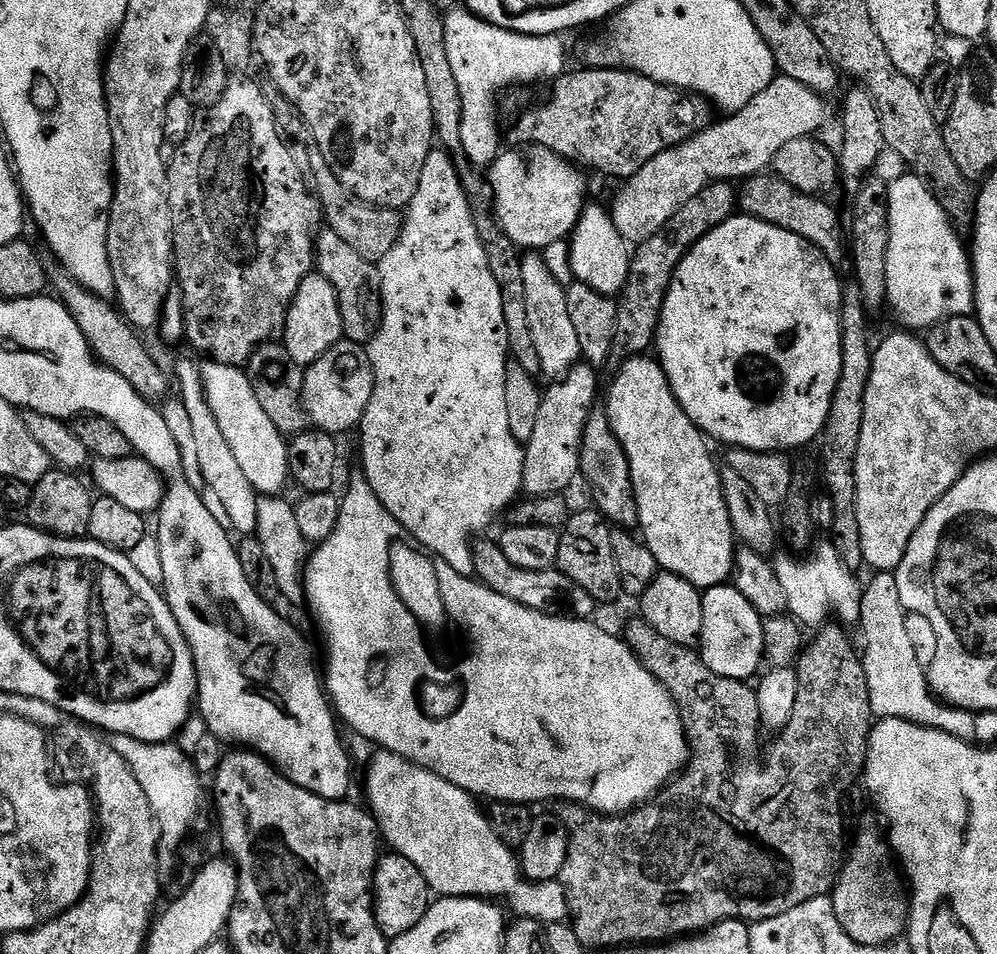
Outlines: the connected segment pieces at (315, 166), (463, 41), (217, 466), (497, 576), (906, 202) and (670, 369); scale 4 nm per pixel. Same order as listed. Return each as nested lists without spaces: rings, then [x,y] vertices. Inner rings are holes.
[[[315,142],[309,143],[306,168],[310,173],[311,183],[314,185],[315,199],[320,201],[322,220],[326,227],[334,230],[334,234],[338,234],[338,238],[343,238],[354,251],[362,254],[362,258],[373,262],[386,258],[386,254],[400,237],[401,213],[399,211],[396,213],[392,209],[395,207],[385,206],[380,202],[353,198],[347,186],[341,182],[337,169],[328,165],[326,154],[322,154],[322,150]],[[314,183],[316,183],[316,188]]]
[[[464,6],[449,9],[444,16],[446,30],[446,56],[457,79],[459,94],[462,97],[462,148],[465,159],[475,167],[489,167],[499,156],[502,145],[502,132],[496,118],[496,96],[498,92],[512,84],[536,82],[544,77],[555,80],[564,74],[566,65],[566,48],[559,35],[520,35],[516,31],[494,26],[474,15]]]
[[[180,360],[176,364],[176,376],[174,372],[174,380],[180,383],[180,391],[178,391],[178,397],[182,403],[185,404],[187,413],[191,417],[192,433],[195,435],[195,443],[197,447],[197,453],[199,456],[200,471],[204,476],[206,487],[214,491],[219,500],[222,501],[223,507],[227,511],[227,515],[230,518],[230,528],[237,535],[248,536],[255,533],[257,526],[257,502],[258,494],[250,486],[250,482],[246,479],[246,474],[243,473],[243,469],[239,467],[239,463],[235,460],[234,454],[231,453],[229,444],[226,442],[225,436],[222,434],[222,430],[218,427],[218,418],[214,418],[214,410],[210,410],[210,402],[206,398],[206,390],[202,386],[202,378],[200,377],[200,364],[197,361],[192,360]]]
[[[495,539],[480,540],[474,544],[472,557],[476,567],[476,576],[481,584],[485,584],[490,590],[502,594],[502,598],[510,598],[510,602],[518,602],[530,610],[547,612],[549,614],[567,613],[569,617],[586,620],[595,617],[598,602],[582,586],[570,582],[566,574],[562,574],[556,568],[546,570],[522,570],[522,566],[514,566],[506,554],[502,554],[499,543]]]
[[[914,174],[900,176],[888,184],[888,221],[890,242],[886,254],[886,290],[889,309],[893,309],[903,329],[925,331],[938,321],[950,317],[971,315],[975,311],[976,287],[972,281],[972,261],[969,253],[960,245],[957,229],[928,187]]]
[[[733,214],[722,226],[710,230],[682,258],[664,299],[664,309],[660,311],[660,329],[656,332],[655,351],[660,365],[664,367],[666,378],[674,398],[682,410],[696,423],[705,437],[713,441],[721,440],[724,446],[749,448],[751,452],[787,453],[787,448],[800,448],[819,437],[830,414],[830,402],[842,374],[842,334],[840,333],[840,302],[842,280],[836,277],[837,269],[810,242],[790,230],[782,230],[773,224],[756,220],[753,216]]]

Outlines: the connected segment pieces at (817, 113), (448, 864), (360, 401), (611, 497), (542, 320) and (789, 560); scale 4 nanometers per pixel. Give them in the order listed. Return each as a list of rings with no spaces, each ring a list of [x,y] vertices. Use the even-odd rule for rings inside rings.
[[[777,75],[770,86],[766,86],[766,90],[758,94],[758,98],[742,106],[742,110],[725,115],[721,124],[709,123],[707,128],[695,132],[686,142],[658,154],[658,158],[650,158],[650,162],[646,162],[646,166],[642,166],[638,174],[623,181],[624,189],[617,194],[616,201],[610,207],[610,215],[618,234],[622,234],[629,245],[638,246],[654,238],[654,234],[658,234],[658,230],[662,230],[662,226],[666,226],[666,222],[670,222],[670,218],[678,214],[681,206],[686,206],[686,202],[690,202],[694,194],[702,194],[706,186],[721,182],[743,182],[750,176],[767,173],[771,169],[773,158],[778,150],[782,150],[782,146],[786,146],[786,142],[819,133],[816,131],[828,120],[828,108],[824,104],[827,104],[825,97],[819,92],[802,86],[802,82],[794,82],[794,78]]]
[[[377,751],[368,761],[366,771],[368,777],[364,780],[364,788],[368,791],[367,807],[376,818],[383,843],[387,847],[389,844],[395,855],[410,858],[410,862],[422,870],[422,878],[426,878],[429,889],[437,897],[479,896],[481,900],[503,902],[517,912],[517,917],[536,920],[542,926],[563,924],[569,919],[566,894],[559,879],[533,882],[525,878],[517,853],[502,842],[489,813],[480,809],[481,801],[472,793],[393,752]]]
[[[340,340],[318,358],[318,362],[304,368],[304,408],[308,419],[319,431],[341,434],[359,429],[360,420],[370,406],[374,394],[374,370],[365,345]]]
[[[593,411],[586,422],[580,447],[580,476],[588,479],[592,496],[596,499],[595,511],[599,512],[609,525],[632,530],[640,523],[638,502],[634,498],[634,482],[630,478],[630,462],[622,442],[614,434],[607,415],[603,411]]]
[[[528,252],[522,258],[522,280],[525,283],[526,314],[530,321],[530,334],[534,338],[534,347],[538,350],[540,371],[549,381],[555,382],[561,376],[581,363],[578,333],[570,318],[570,310],[566,310],[566,288],[553,276],[546,266],[543,255]]]
[[[819,544],[815,545],[809,560],[795,560],[792,556],[775,557],[778,582],[782,582],[786,590],[788,612],[804,626],[824,626],[833,618],[844,626],[859,625],[864,588],[856,581],[857,573],[844,565],[835,544]]]

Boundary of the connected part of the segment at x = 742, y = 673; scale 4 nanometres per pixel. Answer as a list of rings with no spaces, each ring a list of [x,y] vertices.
[[[719,584],[716,588],[707,589],[703,598],[702,634],[698,645],[700,656],[706,666],[710,666],[714,674],[722,674],[722,678],[751,681],[751,676],[755,677],[762,668],[764,620],[735,586]]]

